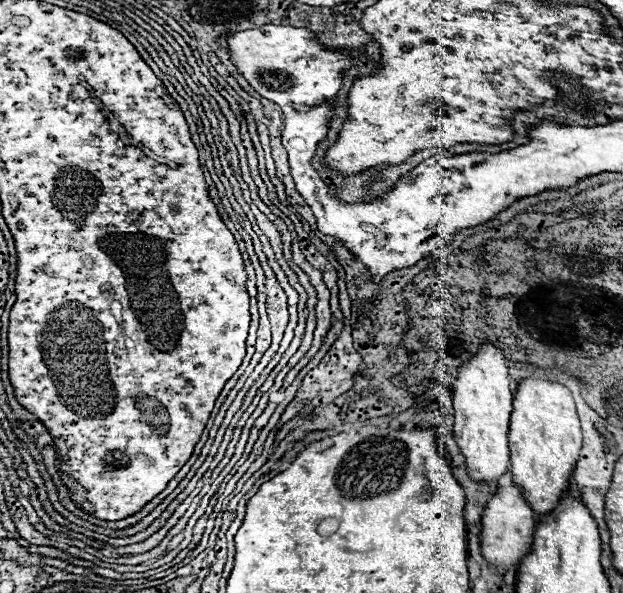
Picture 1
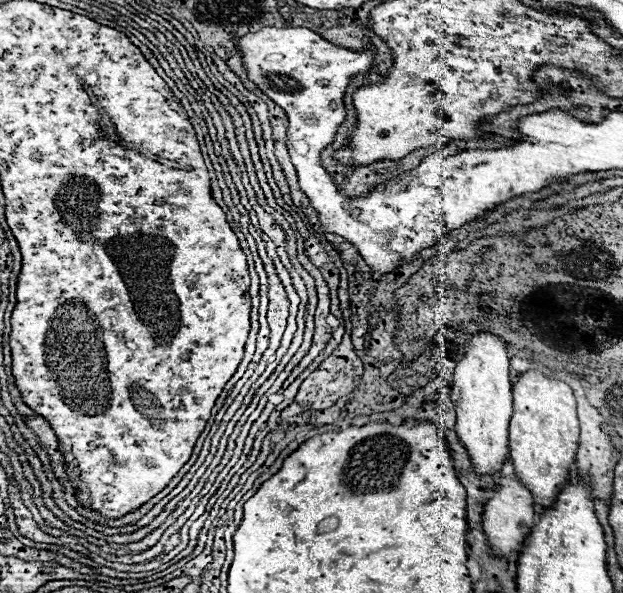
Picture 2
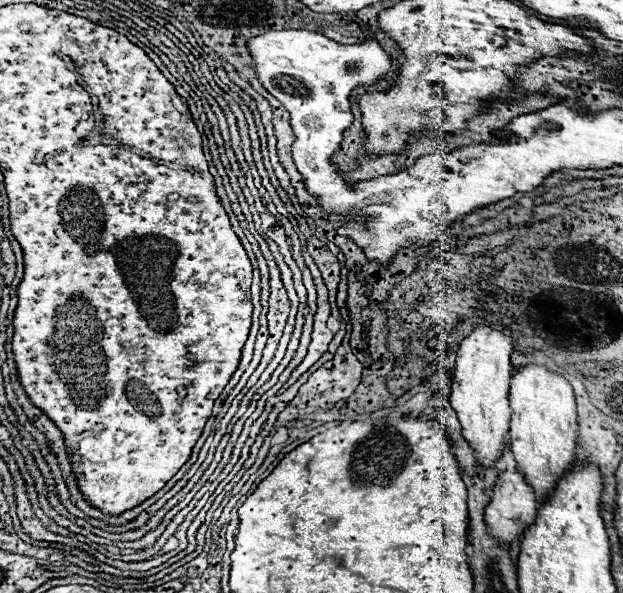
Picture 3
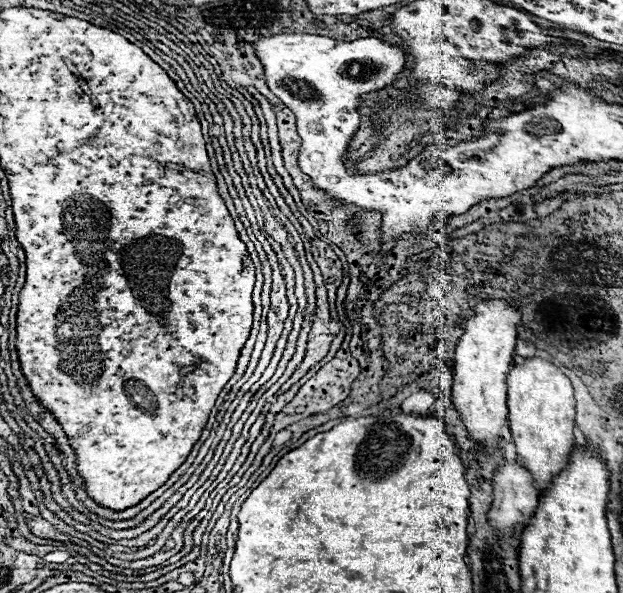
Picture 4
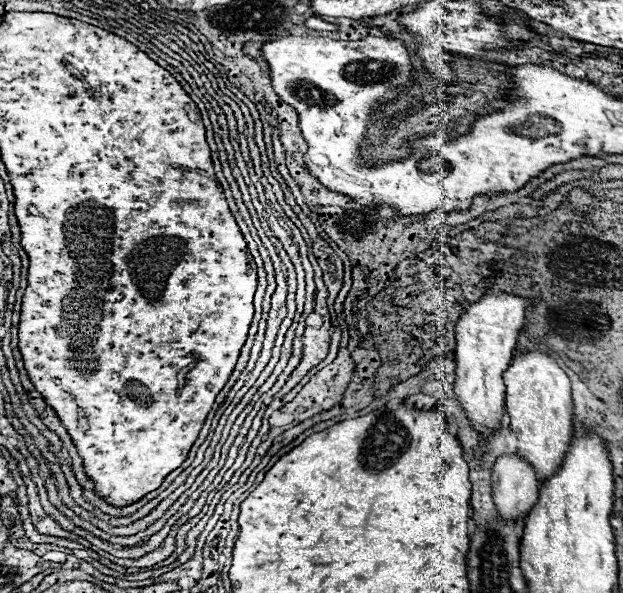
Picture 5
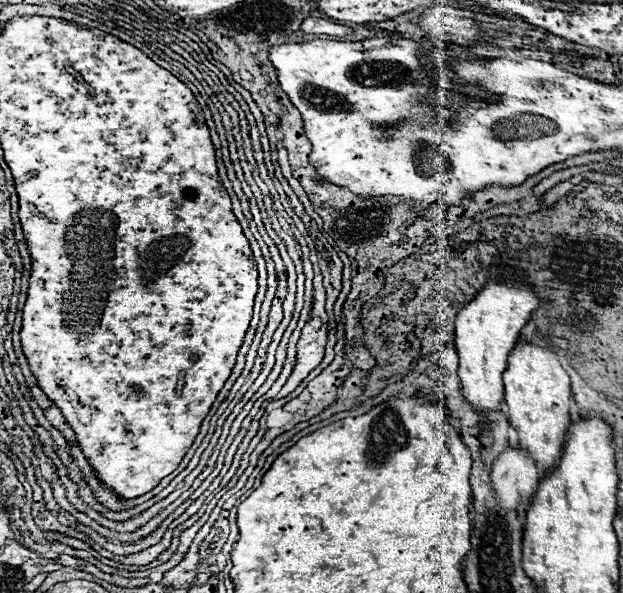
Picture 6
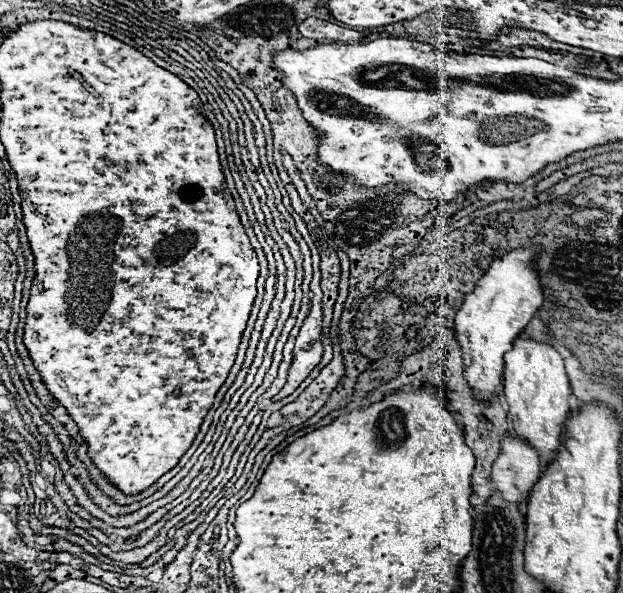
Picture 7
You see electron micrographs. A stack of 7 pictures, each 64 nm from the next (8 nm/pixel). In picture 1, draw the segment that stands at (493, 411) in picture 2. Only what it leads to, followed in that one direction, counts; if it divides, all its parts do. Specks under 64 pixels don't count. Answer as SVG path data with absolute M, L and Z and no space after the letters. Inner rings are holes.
M480 344L478 352L458 368L458 378L452 384L452 400L454 400L454 438L466 458L466 472L474 482L494 482L510 468L510 450L508 443L510 414L512 414L512 392L510 392L510 376L508 362L492 344Z

